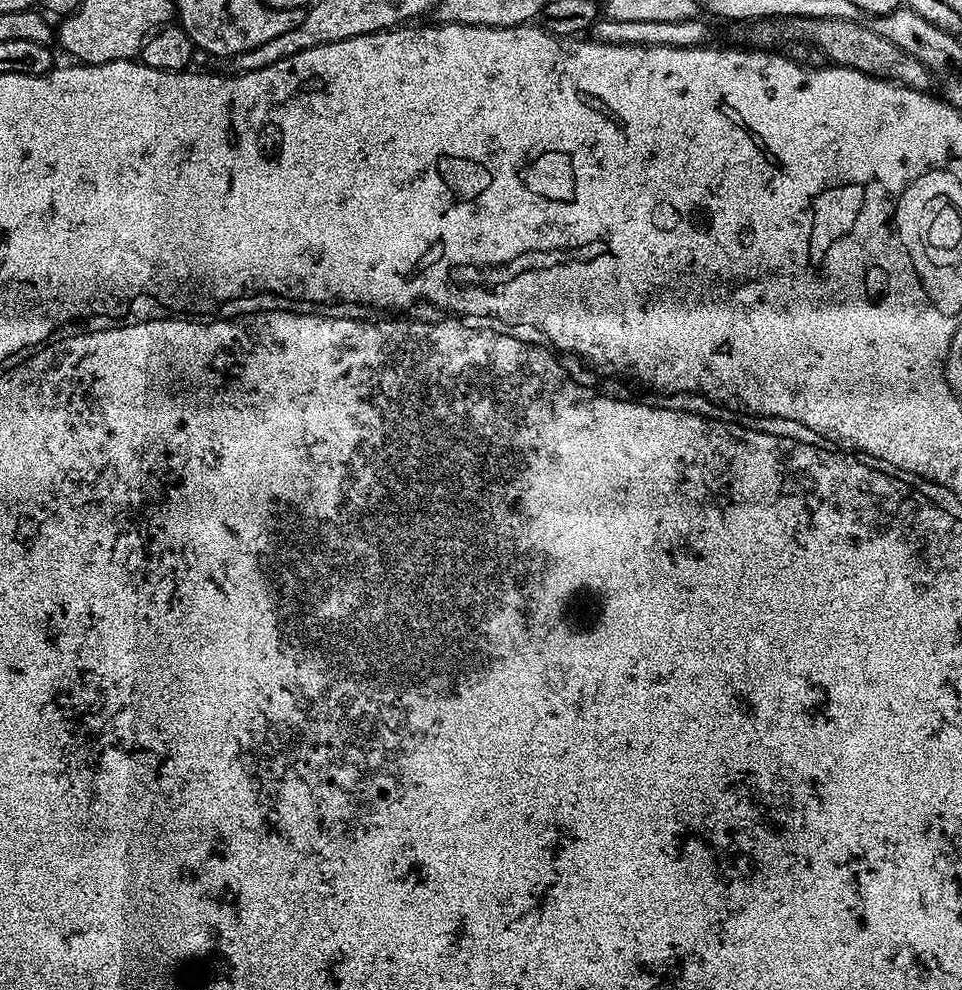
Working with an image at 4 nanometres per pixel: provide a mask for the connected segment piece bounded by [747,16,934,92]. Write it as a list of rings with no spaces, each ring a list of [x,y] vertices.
[[[793,16],[791,18],[777,18],[775,20],[758,20],[747,25],[748,36],[757,40],[759,47],[764,50],[776,46],[779,40],[787,36],[793,41],[803,42],[814,48],[820,49],[833,65],[850,70],[858,70],[867,76],[873,76],[875,80],[888,80],[902,88],[909,88],[915,92],[928,92],[933,87],[932,75],[914,58],[914,54],[906,54],[892,42],[886,42],[870,26],[862,26],[863,23],[852,20],[823,20],[822,18],[806,18],[805,16]]]

